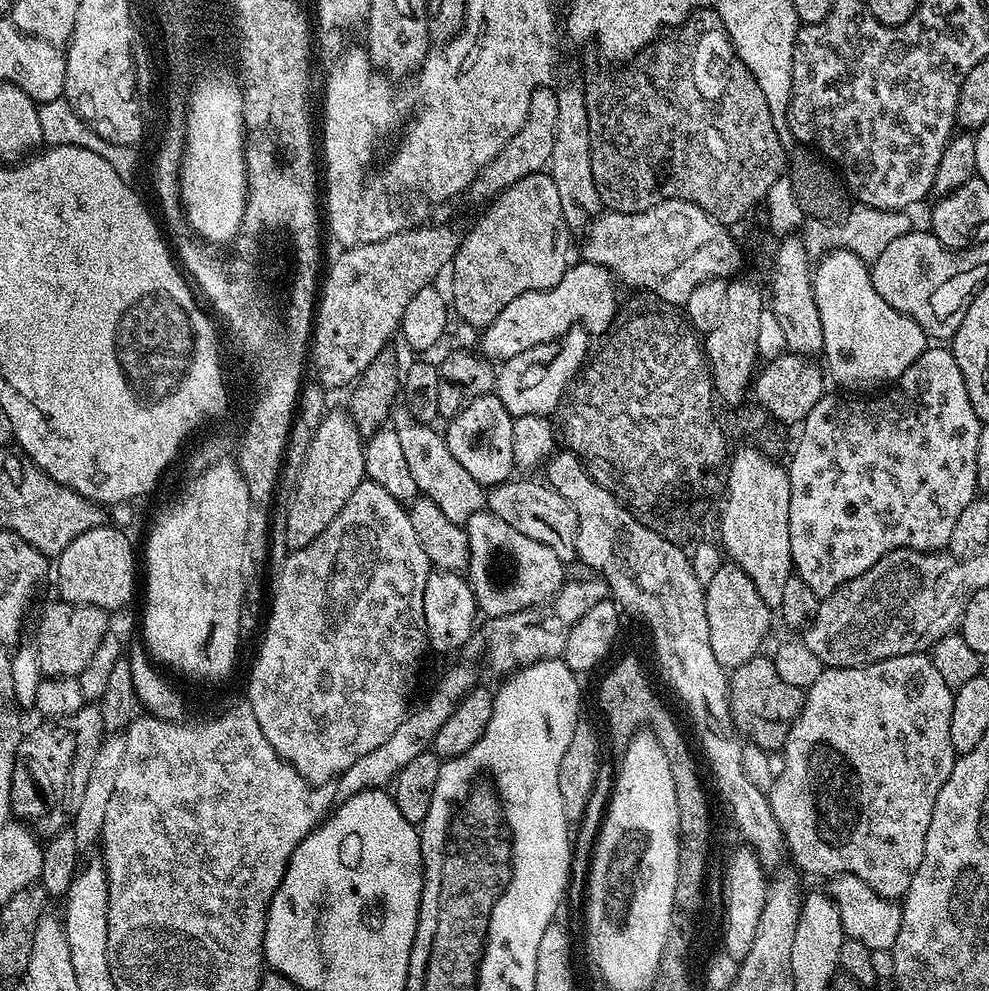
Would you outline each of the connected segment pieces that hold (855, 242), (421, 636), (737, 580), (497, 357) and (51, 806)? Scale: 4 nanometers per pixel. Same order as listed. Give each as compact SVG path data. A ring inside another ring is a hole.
M858 202L851 205L846 219L840 223L807 219L801 227L800 237L811 259L818 260L825 253L840 248L863 258L865 262L871 262L876 260L878 255L890 246L890 242L894 242L895 238L913 231L914 224L908 215L910 214L907 211L880 211Z
M365 479L346 498L346 506L338 510L334 522L314 538L308 546L289 551L289 556L280 564L280 573L276 576L276 585L272 592L272 609L267 609L266 623L263 625L264 637L260 640L260 653L252 664L252 673L248 676L248 696L246 702L254 710L254 718L258 718L258 726L262 726L262 734L266 734L266 742L278 750L278 754L302 778L306 778L311 784L326 784L335 781L362 754L370 754L377 746L382 746L394 730L403 722L410 711L408 695L412 692L412 679L416 676L416 663L423 658L428 648L428 635L426 634L426 610L424 609L424 595L426 594L426 582L430 565L426 558L426 550L418 543L414 534L414 526L410 526L408 509L403 503L382 490L373 480Z
M721 562L711 580L704 584L706 598L706 623L710 625L710 650L725 670L731 670L750 662L761 651L764 638L772 628L773 609L762 602L750 574L742 566Z
M579 263L567 268L554 286L546 290L530 290L507 304L502 314L483 329L479 351L489 361L503 362L534 346L552 342L552 336L563 332L564 328L579 325L587 325L593 331L604 328L611 320L613 303L618 299L617 281L602 264Z
M85 703L84 707L65 716L45 719L33 732L23 733L18 754L14 762L14 778L10 786L12 816L27 823L40 838L51 838L65 831L71 825L72 816L82 802L82 790L86 790L86 778L90 778L90 765L100 741L106 735L102 714L95 703Z

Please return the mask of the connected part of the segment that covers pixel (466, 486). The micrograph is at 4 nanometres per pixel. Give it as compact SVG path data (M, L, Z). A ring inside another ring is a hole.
M403 404L395 405L390 415L390 426L398 434L398 442L401 443L402 454L413 475L417 491L428 498L440 510L446 518L450 518L456 524L467 525L468 519L475 512L485 511L486 488L479 484L474 478L470 478L458 460L450 453L447 439L435 427L423 424L420 420L414 419L407 407Z

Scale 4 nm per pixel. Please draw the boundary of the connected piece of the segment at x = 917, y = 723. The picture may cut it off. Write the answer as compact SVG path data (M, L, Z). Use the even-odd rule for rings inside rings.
M924 652L902 654L857 668L825 668L822 674L818 674L818 682L814 682L814 686L805 691L800 717L793 722L792 729L784 740L784 769L775 773L772 787L767 789L768 801L774 810L774 818L778 818L787 851L792 851L792 860L802 871L813 872L816 876L824 876L823 878L831 878L843 872L854 874L862 878L866 886L893 902L899 901L908 893L918 866L922 866L926 850L926 830L930 830L930 814L934 814L938 790L946 786L946 778L950 778L950 770L954 770L956 765L958 753L950 738L953 695L953 688L946 686L942 674L938 674L931 655Z

